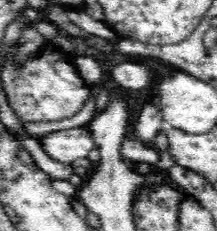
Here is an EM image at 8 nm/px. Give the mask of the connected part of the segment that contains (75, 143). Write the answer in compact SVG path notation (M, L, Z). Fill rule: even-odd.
M88 127L51 132L38 137L38 140L48 155L63 163L88 157L95 146L94 137Z

